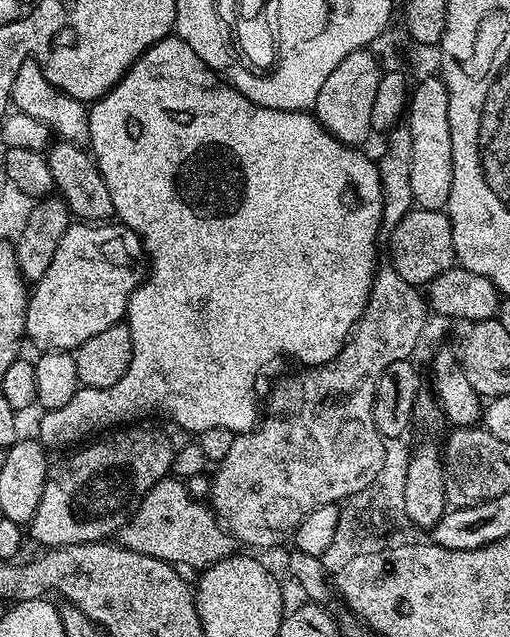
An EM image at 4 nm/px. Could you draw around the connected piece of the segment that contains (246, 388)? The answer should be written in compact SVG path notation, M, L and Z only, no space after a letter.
M176 34L164 37L143 52L142 57L122 75L118 85L93 101L88 109L89 151L108 186L108 194L112 194L114 216L133 230L146 248L148 275L132 294L126 307L125 323L130 325L134 347L128 374L124 374L124 378L120 378L120 382L111 388L79 387L72 402L43 411L36 432L37 439L50 450L69 449L81 445L90 438L85 436L93 432L105 433L119 426L130 426L141 421L138 420L141 416L150 416L153 412L158 416L167 416L172 423L194 434L201 434L213 427L224 427L235 434L251 431L259 423L258 400L254 397L258 375L277 356L295 356L302 366L321 366L336 359L350 339L354 323L368 302L374 273L380 264L378 236L382 232L382 179L377 163L369 160L357 147L341 144L309 111L285 112L254 104L219 73L213 72L198 57L196 50L192 50L192 46L188 46L188 42Z

